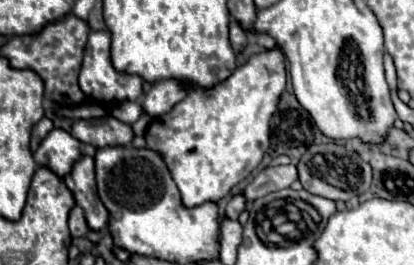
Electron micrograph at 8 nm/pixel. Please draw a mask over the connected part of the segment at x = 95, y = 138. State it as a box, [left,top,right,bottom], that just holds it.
[71,116,133,148]

